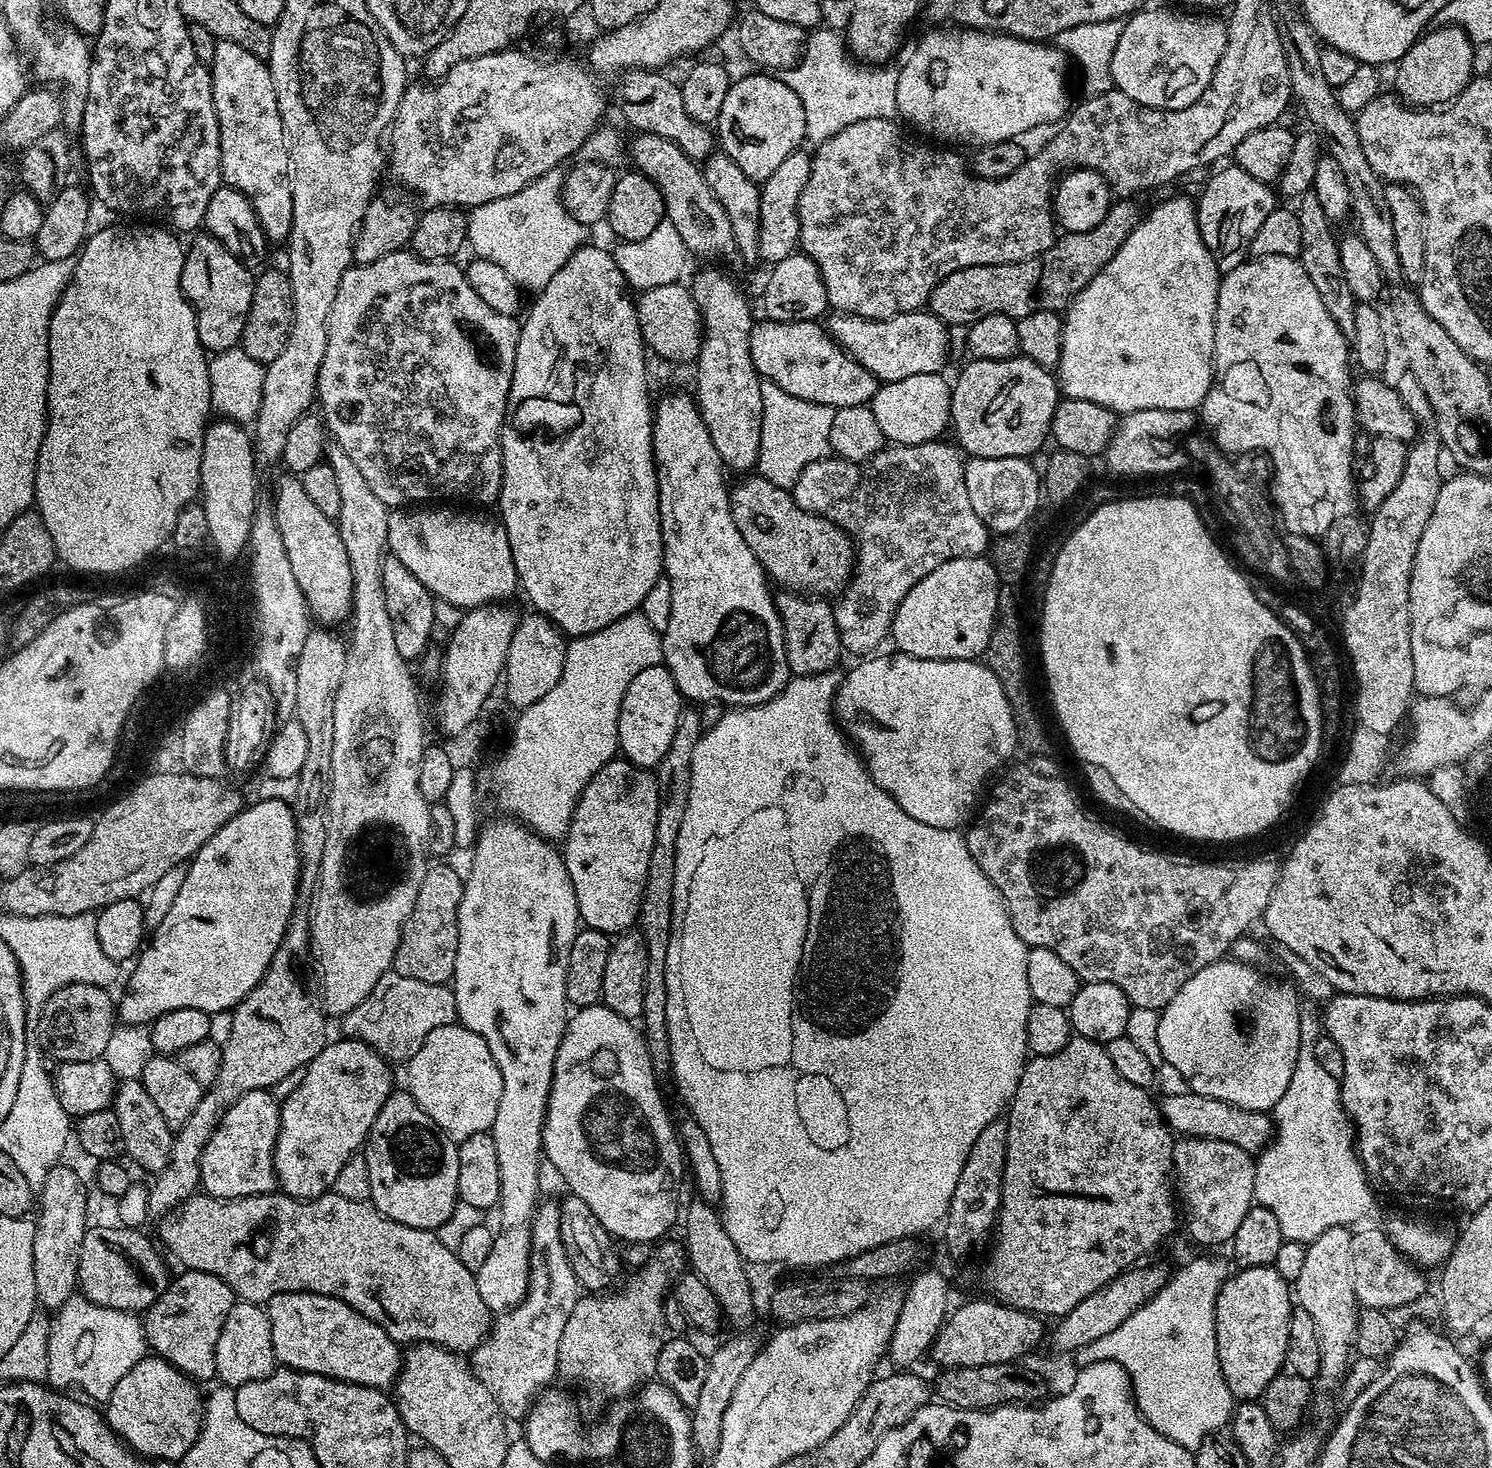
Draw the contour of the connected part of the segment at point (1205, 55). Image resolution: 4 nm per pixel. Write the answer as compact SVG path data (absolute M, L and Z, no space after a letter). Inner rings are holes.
M1148 6L1124 20L1122 38L1118 38L1114 62L1110 62L1115 91L1142 106L1167 112L1182 110L1202 98L1226 50L1228 25L1223 19L1215 20L1212 14L1183 11Z

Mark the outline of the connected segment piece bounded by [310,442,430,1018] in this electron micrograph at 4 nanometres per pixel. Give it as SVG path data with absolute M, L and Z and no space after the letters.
M334 442L327 445L326 463L328 463L334 470L334 478L338 481L338 491L342 498L342 510L338 517L338 527L340 530L340 537L342 538L342 546L346 546L346 558L350 558L350 570L352 571L352 577L354 578L354 590L352 591L352 615L350 617L350 625L352 624L352 637L347 637L346 640L346 647L348 649L348 653L346 654L346 670L342 670L341 691L343 694L334 698L334 778L332 779L330 802L328 803L328 837L326 838L326 850L322 854L320 882L314 892L316 901L313 902L312 908L310 907L310 956L313 956L313 958L316 959L316 976L320 979L321 990L324 991L324 1000L322 999L323 1007L327 1009L329 1013L332 1011L333 1014L336 1015L336 1018L340 1018L343 1017L345 1012L354 1010L354 1006L358 1006L358 1002L365 1000L365 998L367 998L374 990L378 978L382 978L393 967L396 958L396 951L400 945L400 935L404 930L404 923L406 922L406 918L410 918L410 910L414 910L414 898L418 898L418 886L422 886L422 878L426 878L426 874L430 867L430 853L428 850L428 843L430 842L430 805L426 798L422 798L422 790L418 788L418 772L422 767L422 754L426 747L426 741L424 741L424 716L420 713L420 696L416 693L417 677L414 675L414 672L414 677L412 677L412 672L408 669L411 668L409 661L404 660L402 654L398 654L398 649L394 643L394 626L390 622L390 610L386 610L386 598L384 597L384 591L382 590L382 570L384 569L384 561L386 559L386 553L388 552L388 513L390 509L388 505L383 504L383 502L380 501L378 494L374 494L374 490L370 490L370 485L366 482L366 478L362 478L362 470L358 470L358 466L354 466L354 462L350 462L348 455Z

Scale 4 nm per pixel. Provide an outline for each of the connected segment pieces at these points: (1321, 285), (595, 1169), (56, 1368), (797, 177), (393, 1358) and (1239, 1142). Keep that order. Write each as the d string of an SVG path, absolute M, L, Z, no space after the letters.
M1312 191L1302 193L1298 197L1298 204L1300 208L1297 207L1295 213L1298 223L1302 226L1302 250L1298 257L1300 265L1302 270L1306 270L1306 278L1310 278L1314 290L1318 290L1318 298L1322 298L1326 310L1330 310L1330 318L1334 318L1344 337L1350 338L1354 334L1354 314L1358 302L1354 294L1350 294L1346 274L1342 274L1338 238L1336 234L1332 234L1333 221L1326 218L1326 210L1322 210L1318 194Z
M603 1003L591 1004L589 1008L581 1008L571 1013L568 1028L564 1031L562 1042L558 1046L558 1058L554 1058L554 1078L548 1099L548 1113L544 1119L544 1146L543 1155L556 1167L556 1172L568 1183L567 1191L571 1195L582 1198L590 1210L594 1210L594 1218L613 1237L621 1236L624 1240L656 1240L664 1236L672 1228L672 1223L677 1223L680 1204L680 1183L686 1180L686 1159L684 1150L680 1147L680 1138L677 1125L672 1124L668 1117L668 1108L664 1105L664 1096L660 1093L658 1075L651 1066L650 1054L644 1045L641 1029L635 1023L618 1014L614 1010L604 1007Z
M73 1294L51 1317L49 1330L49 1372L47 1383L56 1390L68 1390L73 1384L85 1392L89 1401L106 1402L114 1386L146 1355L144 1325L139 1315L103 1308L82 1294Z
M797 150L786 158L786 162L778 165L778 170L770 174L759 185L761 200L760 233L756 251L759 259L764 259L768 266L782 262L782 258L797 251L800 242L800 219L798 218L798 198L802 198L802 190L810 178L812 157L804 150Z
M280 1292L266 1305L274 1354L285 1368L388 1390L400 1374L402 1352L395 1340L346 1302L317 1292Z
M1191 1090L1176 1092L1159 1101L1160 1115L1173 1133L1184 1138L1197 1136L1207 1140L1230 1142L1249 1154L1256 1154L1271 1141L1274 1135L1274 1120L1267 1112L1255 1112L1234 1106L1225 1100L1203 1096Z

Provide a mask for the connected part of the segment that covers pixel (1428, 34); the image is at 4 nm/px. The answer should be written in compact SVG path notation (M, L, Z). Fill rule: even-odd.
M1436 26L1425 31L1398 62L1395 95L1403 103L1418 109L1451 104L1474 79L1472 63L1476 60L1475 51L1473 40L1460 27Z

